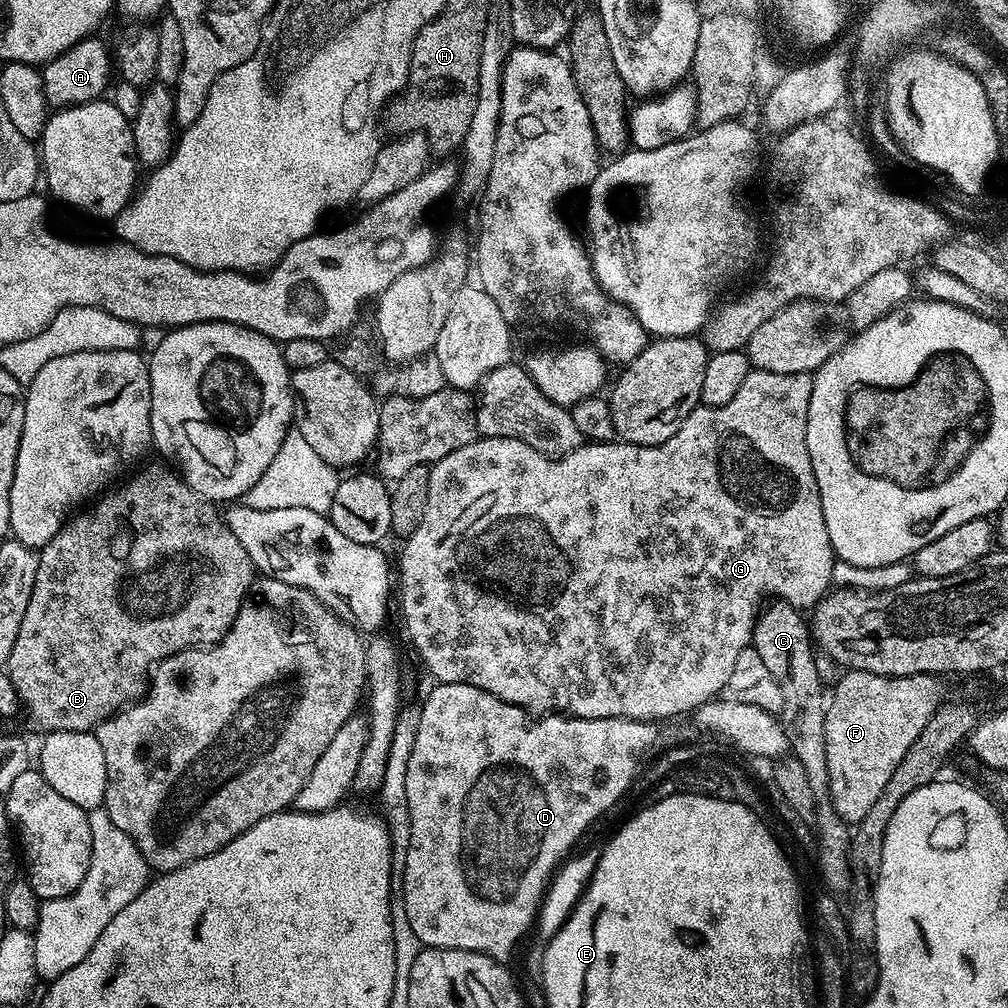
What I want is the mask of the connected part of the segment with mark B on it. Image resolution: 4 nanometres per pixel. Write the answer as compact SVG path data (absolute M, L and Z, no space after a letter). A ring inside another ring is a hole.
M148 468L145 472L138 473L129 484L115 488L105 491L91 505L93 508L89 512L81 511L73 515L60 532L50 538L46 547L38 552L40 561L34 574L34 590L30 590L30 602L26 602L26 614L22 614L22 626L18 626L18 638L14 638L14 646L8 658L12 662L24 660L24 676L17 675L14 680L16 692L22 701L23 715L28 715L29 726L39 734L56 731L92 732L106 717L139 700L150 683L152 669L160 661L183 648L216 644L228 633L254 583L254 569L250 558L246 550L242 550L242 542L234 538L228 525L224 523L223 515L219 511L216 513L217 505L199 496L175 471Z

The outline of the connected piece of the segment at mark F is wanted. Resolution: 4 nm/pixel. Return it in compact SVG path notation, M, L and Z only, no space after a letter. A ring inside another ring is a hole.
M861 668L845 673L835 681L836 693L831 693L824 710L826 766L830 770L828 795L832 806L845 824L855 826L878 802L890 774L898 770L898 762L902 762L914 738L926 730L926 722L946 693L936 674L883 676Z

